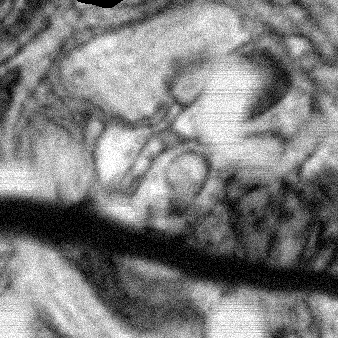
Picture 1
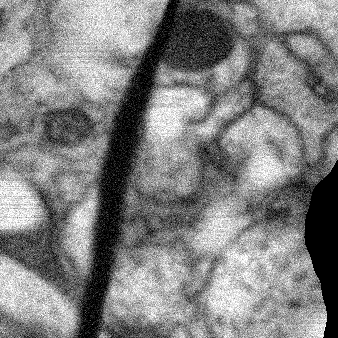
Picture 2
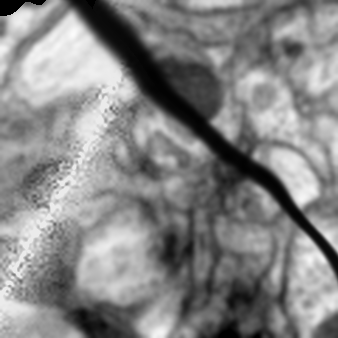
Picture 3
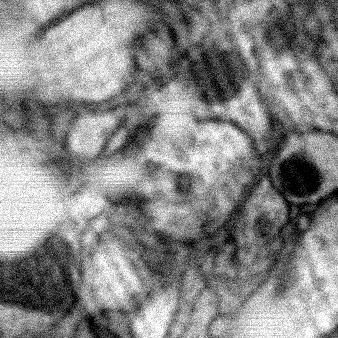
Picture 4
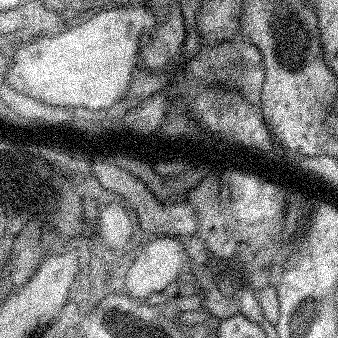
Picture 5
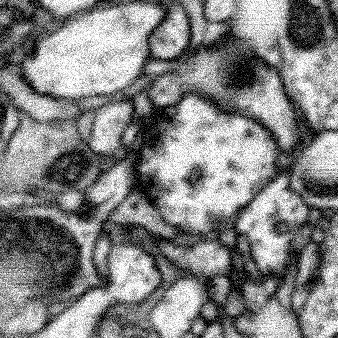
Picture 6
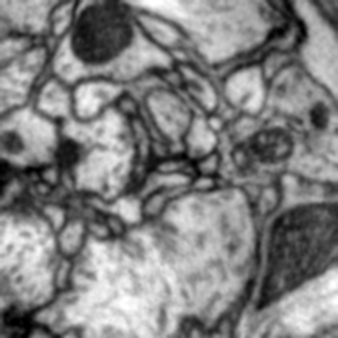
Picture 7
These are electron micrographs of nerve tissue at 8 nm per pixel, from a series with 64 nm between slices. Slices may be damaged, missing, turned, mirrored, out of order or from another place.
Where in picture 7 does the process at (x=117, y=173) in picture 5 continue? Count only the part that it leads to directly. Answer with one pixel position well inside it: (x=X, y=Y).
(x=70, y=236)

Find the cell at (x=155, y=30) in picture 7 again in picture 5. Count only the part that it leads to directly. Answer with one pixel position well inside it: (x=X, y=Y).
(x=162, y=45)

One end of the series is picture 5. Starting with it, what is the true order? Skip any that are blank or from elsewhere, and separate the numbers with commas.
5, 6, 4, 3, 1, 2, 7

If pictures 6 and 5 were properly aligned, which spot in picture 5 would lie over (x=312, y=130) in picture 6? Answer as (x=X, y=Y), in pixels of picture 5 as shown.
(x=289, y=153)

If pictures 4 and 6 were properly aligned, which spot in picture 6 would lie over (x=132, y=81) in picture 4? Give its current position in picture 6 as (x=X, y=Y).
(x=150, y=72)

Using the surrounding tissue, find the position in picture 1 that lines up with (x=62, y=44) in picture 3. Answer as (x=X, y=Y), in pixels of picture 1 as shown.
(x=95, y=65)

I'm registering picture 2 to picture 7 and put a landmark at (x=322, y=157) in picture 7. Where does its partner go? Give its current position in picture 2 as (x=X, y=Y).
(x=13, y=135)

